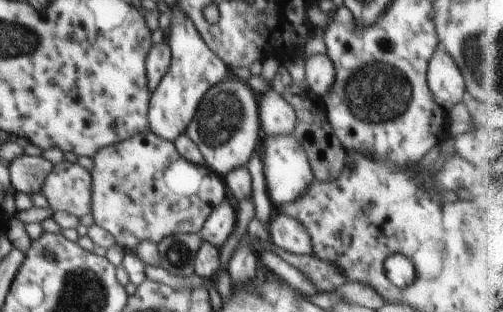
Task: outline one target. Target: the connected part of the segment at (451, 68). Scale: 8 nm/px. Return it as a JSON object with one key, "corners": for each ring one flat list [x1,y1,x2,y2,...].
{"corners":[[441,45,429,61,427,83,440,106,452,115,461,113,466,92,465,81,456,61]]}

